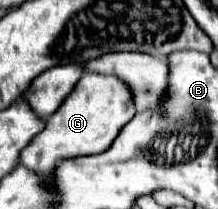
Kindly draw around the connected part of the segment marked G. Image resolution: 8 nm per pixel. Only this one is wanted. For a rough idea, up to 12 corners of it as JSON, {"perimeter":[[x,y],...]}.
{"perimeter":[[84,72],[18,164],[106,152],[136,114],[116,76]]}

